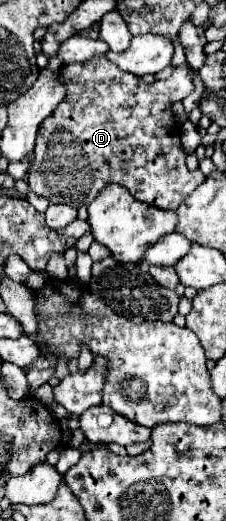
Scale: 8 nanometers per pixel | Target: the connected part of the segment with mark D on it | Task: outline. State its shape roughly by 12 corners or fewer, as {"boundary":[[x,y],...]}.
{"boundary":[[105,56],[59,70],[71,130],[31,162],[31,192],[87,206],[115,182],[175,210],[173,102],[187,66],[147,84]]}

